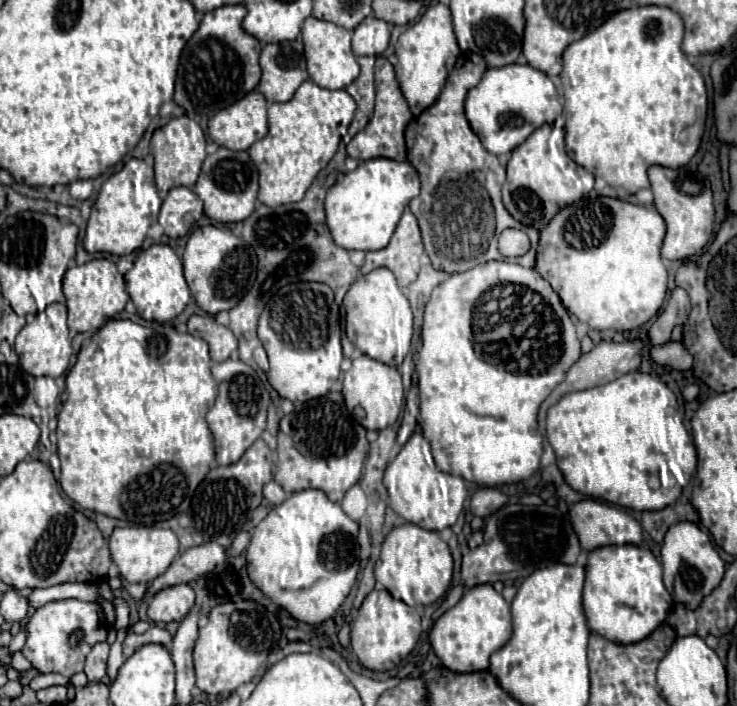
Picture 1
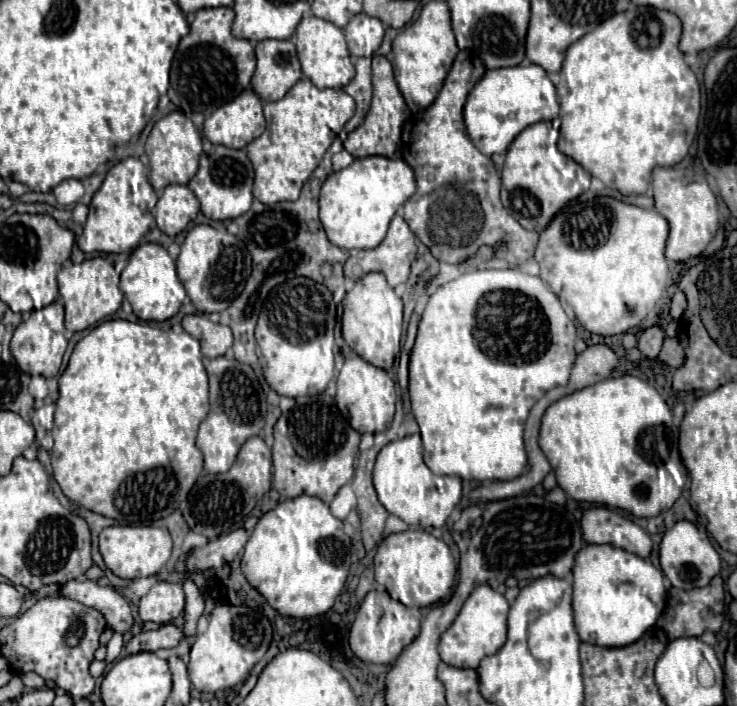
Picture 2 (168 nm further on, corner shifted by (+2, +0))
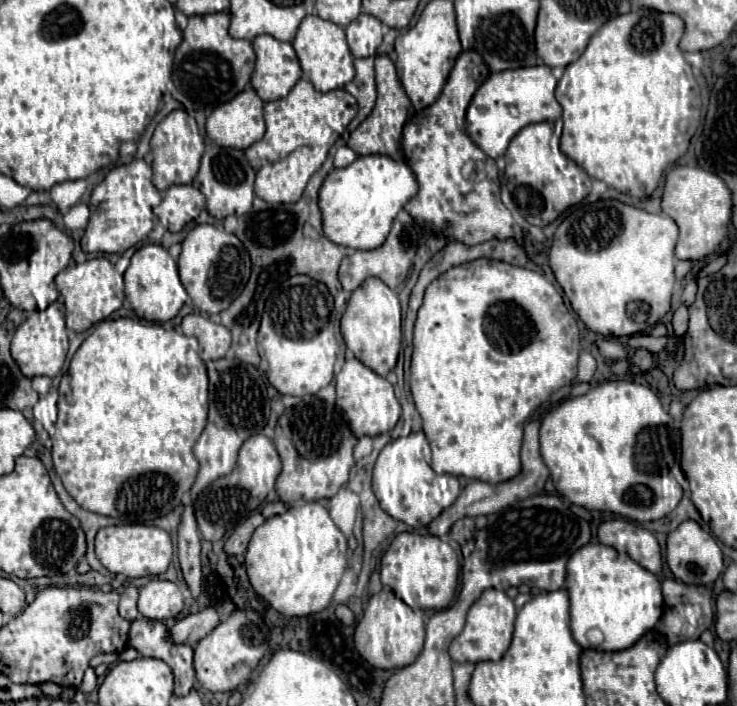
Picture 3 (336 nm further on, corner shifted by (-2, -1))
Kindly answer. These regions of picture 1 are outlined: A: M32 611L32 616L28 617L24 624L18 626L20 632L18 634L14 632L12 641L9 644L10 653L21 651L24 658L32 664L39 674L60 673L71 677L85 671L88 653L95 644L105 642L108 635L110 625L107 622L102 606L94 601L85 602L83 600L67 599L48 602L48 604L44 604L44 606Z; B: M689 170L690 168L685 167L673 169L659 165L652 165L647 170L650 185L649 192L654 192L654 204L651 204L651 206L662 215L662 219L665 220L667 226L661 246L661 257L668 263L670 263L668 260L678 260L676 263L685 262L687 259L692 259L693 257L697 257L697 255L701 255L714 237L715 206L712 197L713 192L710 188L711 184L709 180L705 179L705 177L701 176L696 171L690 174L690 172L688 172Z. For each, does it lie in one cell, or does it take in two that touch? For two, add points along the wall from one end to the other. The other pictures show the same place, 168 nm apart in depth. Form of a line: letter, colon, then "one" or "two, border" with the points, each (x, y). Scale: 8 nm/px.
A: two, border (25, 622), (26, 637), (21, 650)
B: one

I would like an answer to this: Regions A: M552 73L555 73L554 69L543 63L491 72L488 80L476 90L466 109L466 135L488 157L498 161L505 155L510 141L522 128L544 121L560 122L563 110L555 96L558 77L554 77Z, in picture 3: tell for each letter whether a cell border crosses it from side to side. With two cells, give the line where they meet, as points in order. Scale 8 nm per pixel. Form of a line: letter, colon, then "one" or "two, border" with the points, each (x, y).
A: one

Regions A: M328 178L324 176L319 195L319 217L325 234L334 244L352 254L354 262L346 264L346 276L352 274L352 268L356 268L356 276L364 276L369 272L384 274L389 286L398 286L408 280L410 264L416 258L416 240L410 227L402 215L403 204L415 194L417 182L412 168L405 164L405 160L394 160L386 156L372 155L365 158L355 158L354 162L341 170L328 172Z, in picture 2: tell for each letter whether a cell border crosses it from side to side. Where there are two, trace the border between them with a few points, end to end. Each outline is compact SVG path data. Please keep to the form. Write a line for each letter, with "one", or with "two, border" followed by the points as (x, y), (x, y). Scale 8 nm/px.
A: two, border (399, 212), (391, 218), (385, 236), (374, 247), (354, 249), (351, 252)

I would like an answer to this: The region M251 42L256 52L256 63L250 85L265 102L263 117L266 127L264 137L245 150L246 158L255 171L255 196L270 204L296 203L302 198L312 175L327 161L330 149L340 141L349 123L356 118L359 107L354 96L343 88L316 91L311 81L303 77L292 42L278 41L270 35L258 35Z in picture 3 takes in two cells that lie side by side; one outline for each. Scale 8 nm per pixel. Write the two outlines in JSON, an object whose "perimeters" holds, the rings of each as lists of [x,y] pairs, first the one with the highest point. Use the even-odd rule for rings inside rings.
{"perimeters":[[[[258,35],[251,42],[256,52],[251,87],[264,102],[286,97],[303,77],[292,42],[278,41],[270,35]]],[[[305,77],[296,82],[286,97],[265,102],[264,137],[245,150],[255,171],[255,196],[270,204],[298,202],[312,175],[327,161],[330,149],[356,118],[358,109],[356,99],[345,89],[316,91]]]]}

